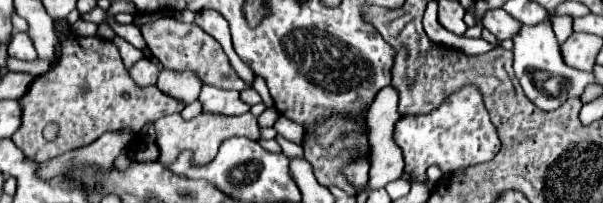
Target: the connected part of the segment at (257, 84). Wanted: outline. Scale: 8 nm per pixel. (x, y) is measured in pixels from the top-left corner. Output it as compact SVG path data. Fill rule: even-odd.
M254 76L253 88L258 92L261 96L263 103L266 107L273 107L274 103L272 98L270 97L269 90L263 78L260 76Z

